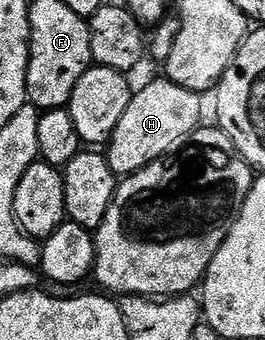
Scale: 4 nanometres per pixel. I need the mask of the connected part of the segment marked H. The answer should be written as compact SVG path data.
M167 80L148 82L141 90L139 87L106 146L106 157L112 171L118 176L137 174L143 166L149 166L154 160L175 151L201 125L204 106L200 98L197 91Z

